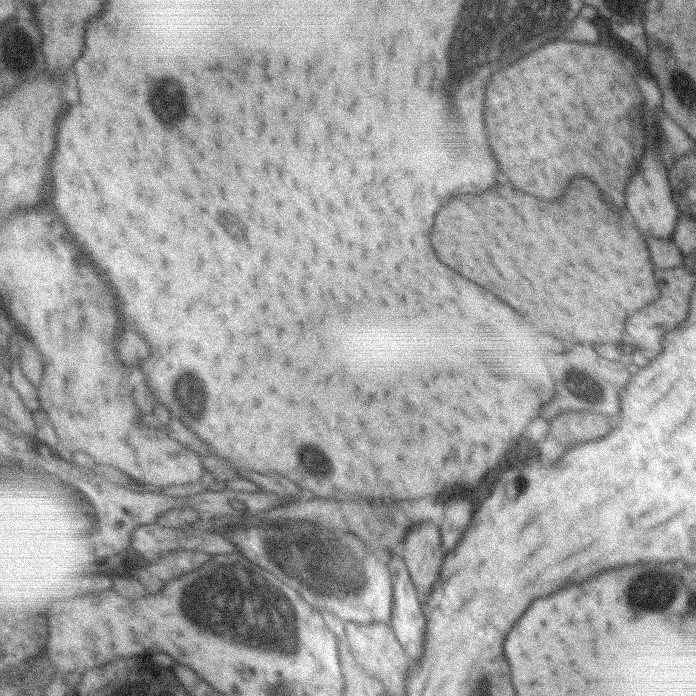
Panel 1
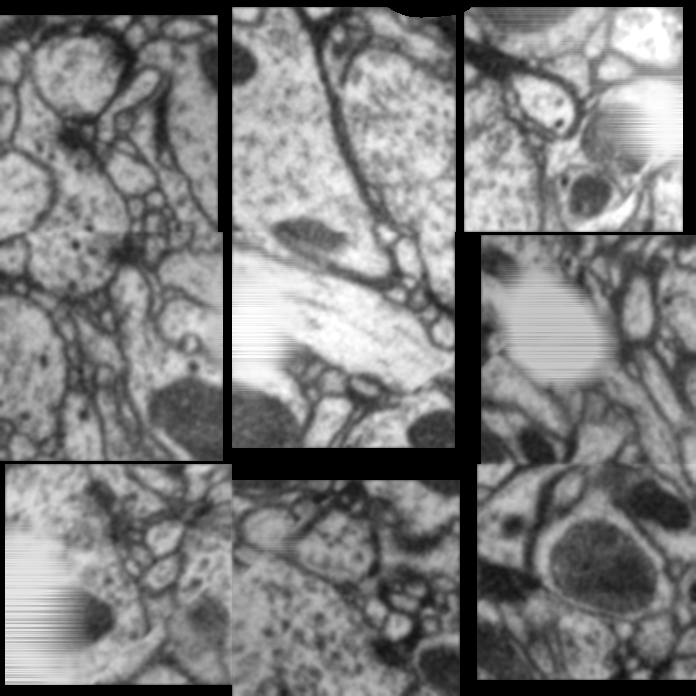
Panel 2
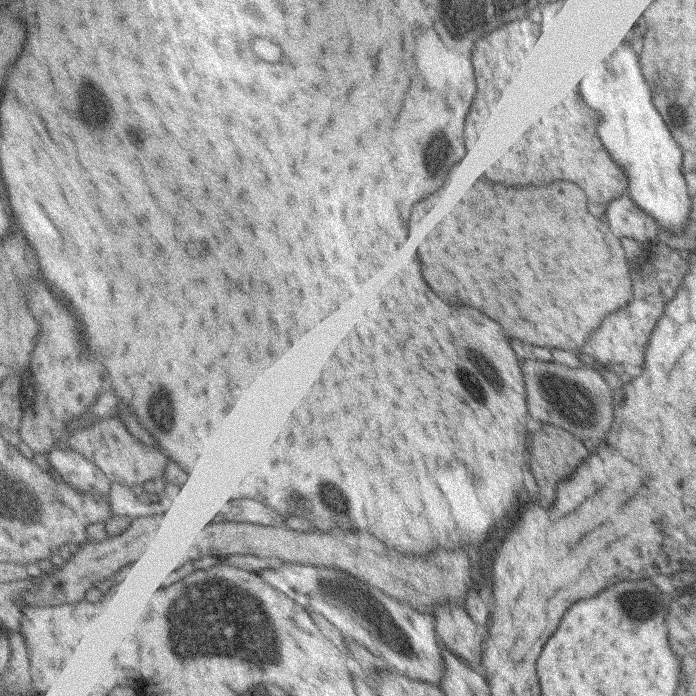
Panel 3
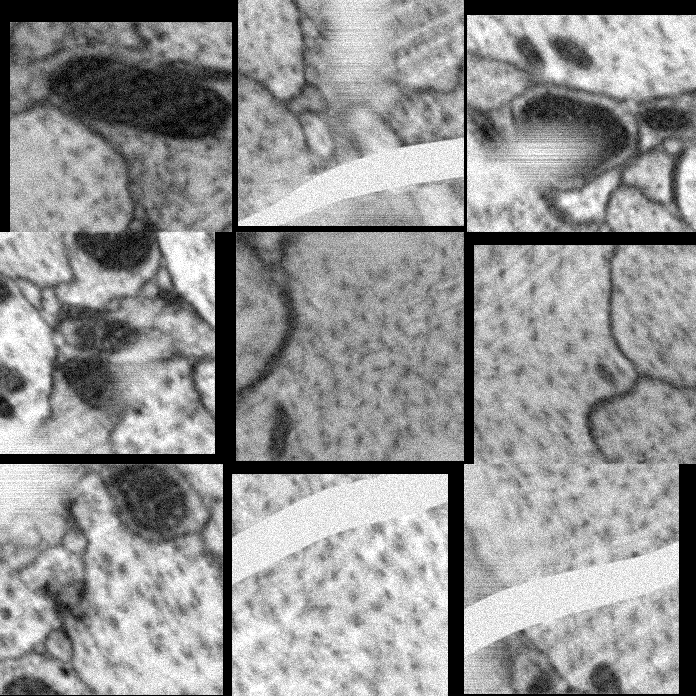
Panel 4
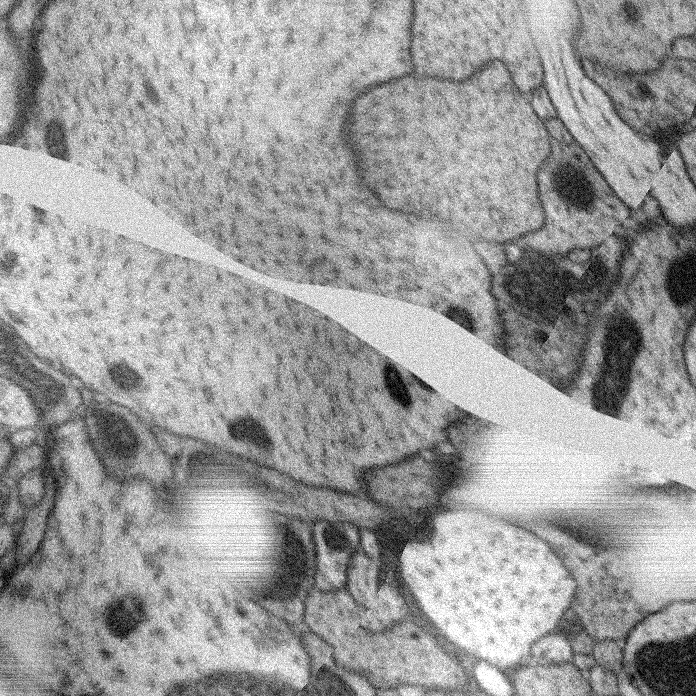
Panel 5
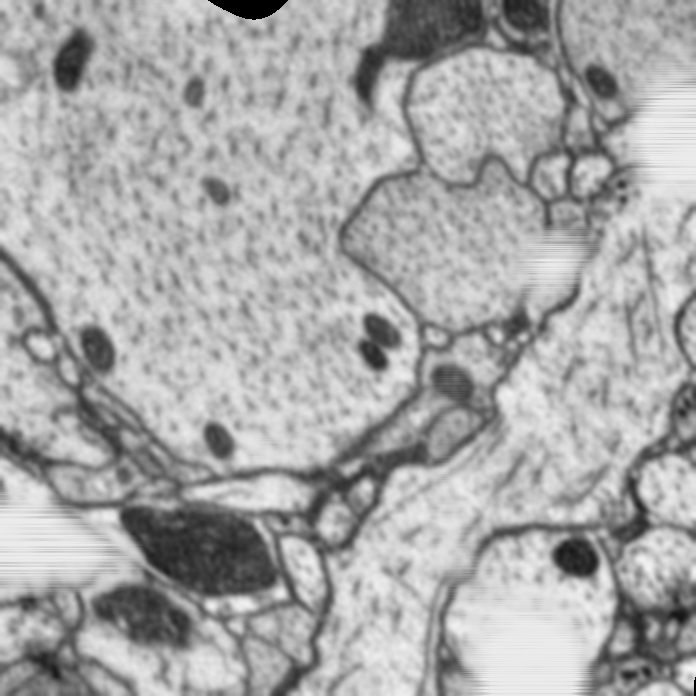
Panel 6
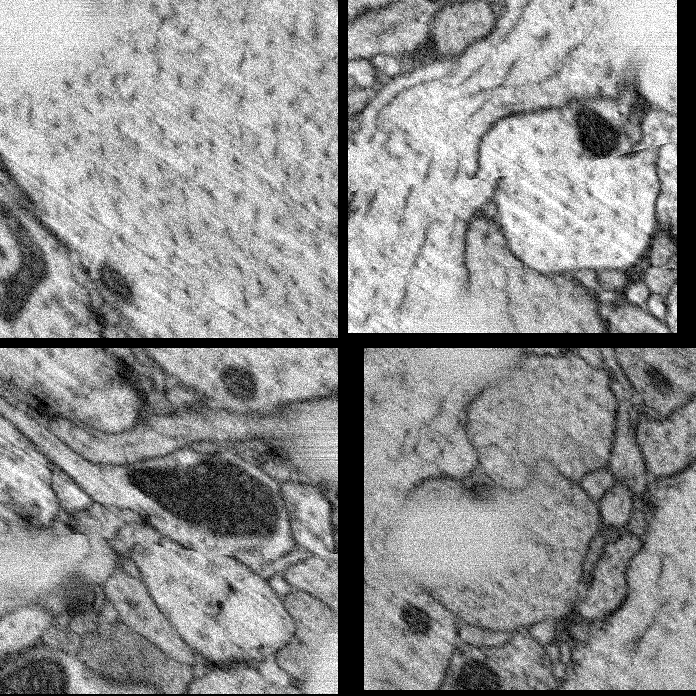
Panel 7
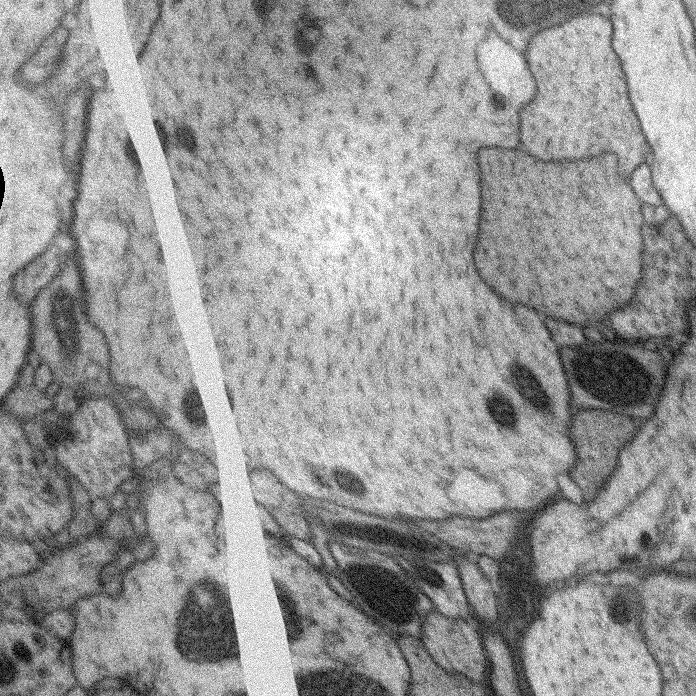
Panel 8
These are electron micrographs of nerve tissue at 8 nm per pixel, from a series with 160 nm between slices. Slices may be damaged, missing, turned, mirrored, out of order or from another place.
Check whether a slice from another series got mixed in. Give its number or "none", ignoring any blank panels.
2

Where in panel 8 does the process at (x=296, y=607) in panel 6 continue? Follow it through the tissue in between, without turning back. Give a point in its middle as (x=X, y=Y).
(x=457, y=645)

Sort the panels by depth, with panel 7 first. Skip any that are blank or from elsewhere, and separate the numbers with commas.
7, 6, 1, 3, 8, 5, 4

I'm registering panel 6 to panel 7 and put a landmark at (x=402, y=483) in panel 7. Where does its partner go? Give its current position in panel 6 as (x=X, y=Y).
(x=361, y=180)

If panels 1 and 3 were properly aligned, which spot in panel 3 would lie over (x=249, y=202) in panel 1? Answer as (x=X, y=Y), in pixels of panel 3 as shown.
(x=203, y=184)

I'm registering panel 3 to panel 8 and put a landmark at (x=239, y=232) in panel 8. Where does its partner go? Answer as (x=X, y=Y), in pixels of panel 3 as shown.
(x=175, y=246)

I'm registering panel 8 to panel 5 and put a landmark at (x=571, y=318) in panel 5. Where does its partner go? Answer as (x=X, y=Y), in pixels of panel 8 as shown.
(x=639, y=435)

